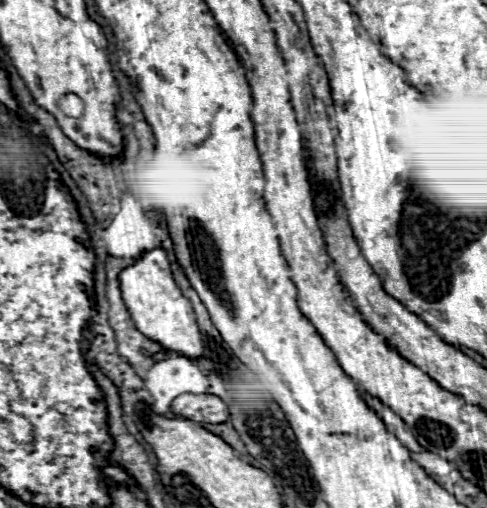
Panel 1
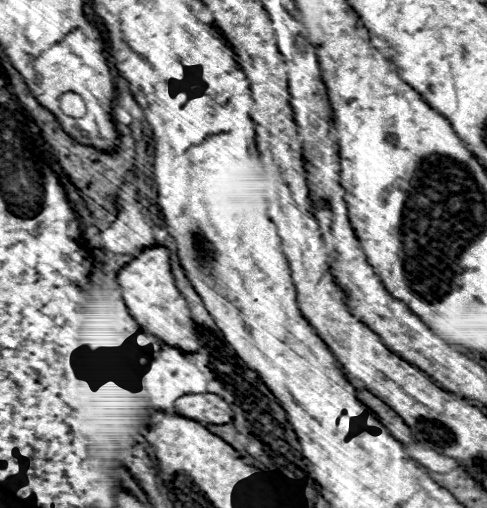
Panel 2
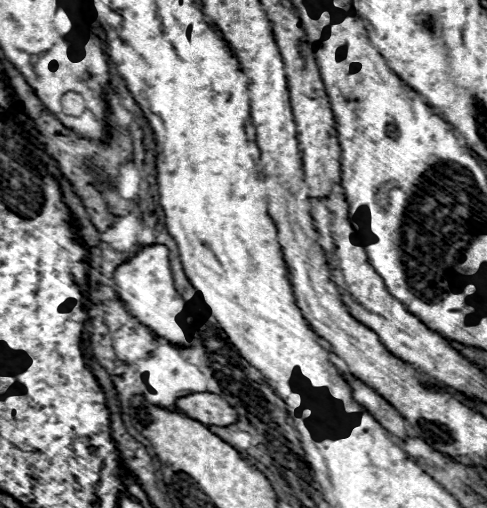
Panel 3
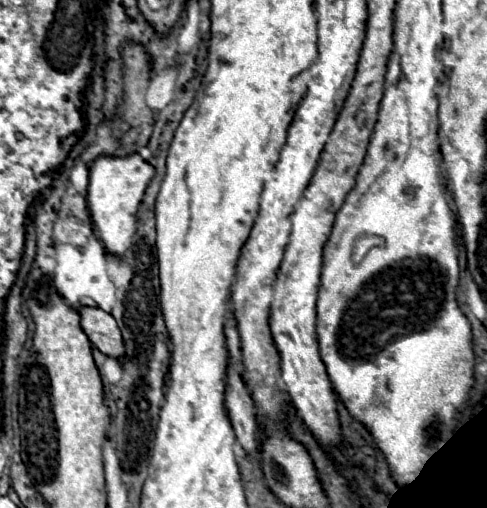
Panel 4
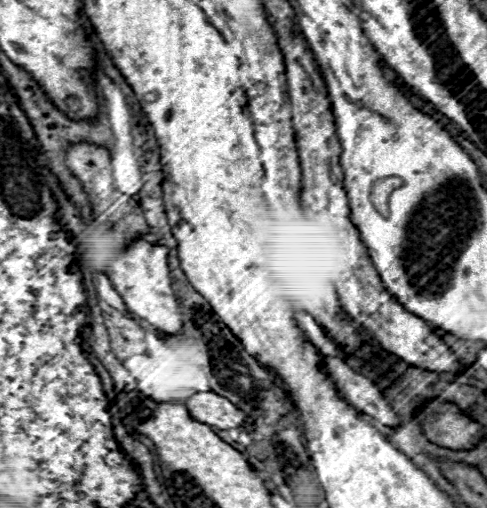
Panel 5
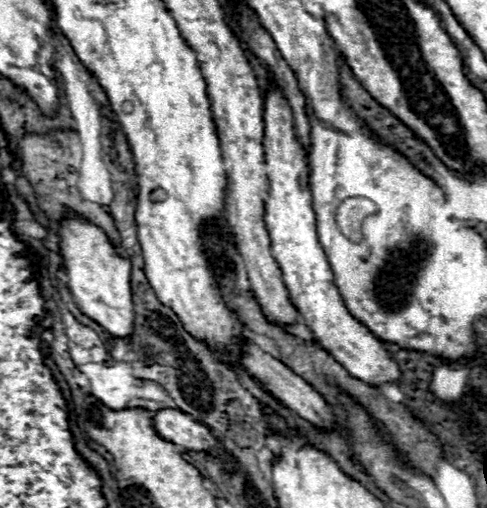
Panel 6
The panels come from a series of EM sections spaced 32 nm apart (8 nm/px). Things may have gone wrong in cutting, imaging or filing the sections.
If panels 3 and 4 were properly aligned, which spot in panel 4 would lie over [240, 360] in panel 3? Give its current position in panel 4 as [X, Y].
[154, 306]

